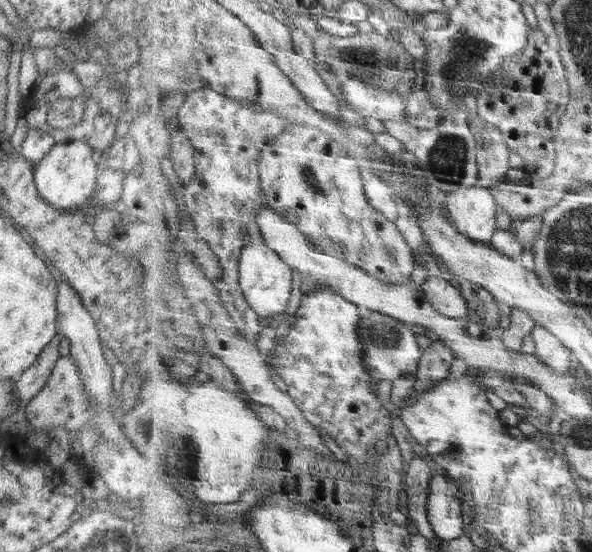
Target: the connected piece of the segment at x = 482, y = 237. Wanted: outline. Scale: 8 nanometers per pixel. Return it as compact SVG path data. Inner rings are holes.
M463 187L448 194L447 203L449 216L462 235L479 243L491 243L499 230L497 211L500 205L490 188Z

